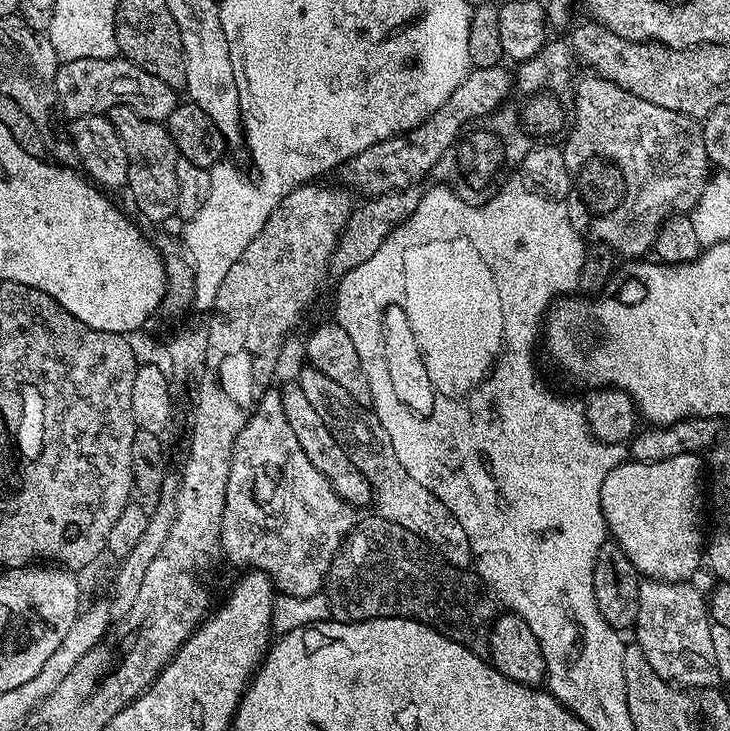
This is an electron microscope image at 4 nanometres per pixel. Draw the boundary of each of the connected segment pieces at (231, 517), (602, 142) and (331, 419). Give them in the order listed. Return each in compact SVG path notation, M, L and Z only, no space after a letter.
M265 392L232 447L220 543L227 563L229 560L237 564L240 570L265 572L283 595L306 598L323 589L333 558L343 548L344 541L357 523L357 509L338 495L326 474L322 474L322 470L318 470L318 466L306 458L302 446L298 446L298 438L294 438L294 430L290 430L290 422L286 422L280 392Z
M588 74L575 81L576 111L574 119L567 133L568 145L563 145L565 166L571 172L574 187L566 197L570 222L576 227L577 232L589 241L605 244L612 248L615 255L620 258L644 258L653 251L656 236L660 232L660 225L669 216L691 213L696 207L698 198L702 198L702 190L708 185L710 179L710 161L706 154L706 142L704 141L704 129L699 119L687 116L674 110L666 110L666 106L654 106L654 102L646 102L646 98L638 98L634 93L627 92L622 86L615 84L599 74Z
M304 366L298 376L298 383L302 386L302 394L310 401L310 406L318 410L322 422L334 434L334 438L346 450L350 462L366 474L366 482L372 487L372 498L375 511L382 518L394 522L398 526L406 526L413 534L430 545L431 551L445 564L453 564L456 568L467 569L472 562L470 538L466 538L466 530L462 530L462 522L438 502L422 482L414 482L410 474L398 462L398 454L394 454L394 446L390 446L390 434L382 430L382 422L378 422L376 413L371 407L354 402L338 382L328 377L327 371Z

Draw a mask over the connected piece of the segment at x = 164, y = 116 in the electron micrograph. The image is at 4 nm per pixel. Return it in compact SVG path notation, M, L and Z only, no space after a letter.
M78 58L65 60L56 69L56 99L59 111L65 112L68 118L77 116L102 116L113 106L130 106L142 118L157 122L167 121L169 114L176 109L178 103L177 89L166 86L162 78L154 78L154 74L146 74L134 62L123 58L103 60L102 58Z

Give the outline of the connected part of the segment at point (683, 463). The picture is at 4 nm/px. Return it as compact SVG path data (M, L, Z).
M694 452L658 462L632 458L606 474L600 497L608 536L634 562L641 577L688 582L705 559L706 464L700 460Z

